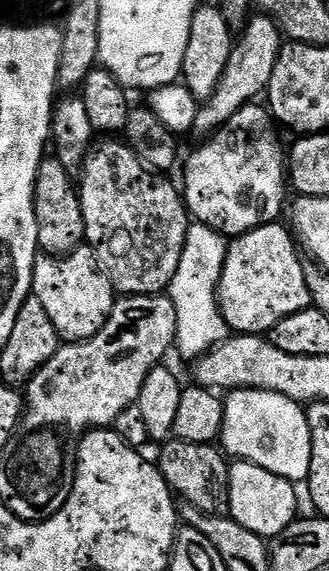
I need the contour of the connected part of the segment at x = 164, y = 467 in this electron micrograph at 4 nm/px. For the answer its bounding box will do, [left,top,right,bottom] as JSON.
[157,438,231,516]

